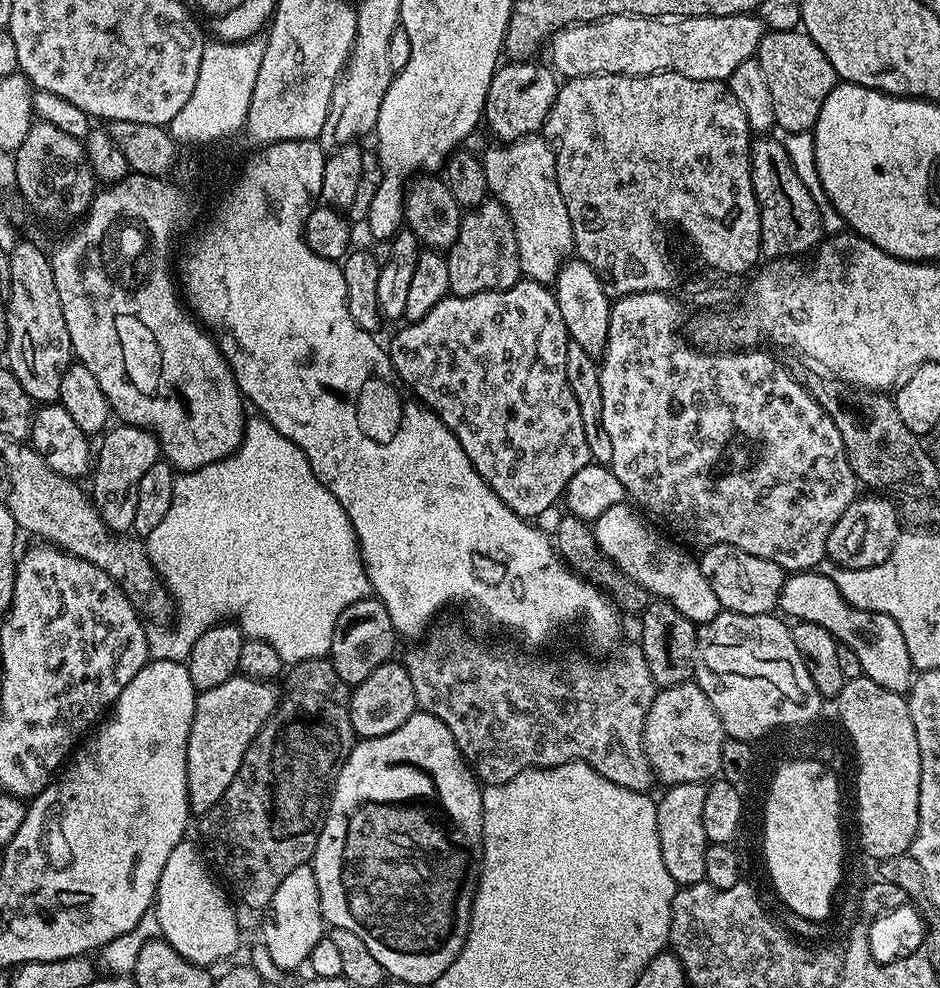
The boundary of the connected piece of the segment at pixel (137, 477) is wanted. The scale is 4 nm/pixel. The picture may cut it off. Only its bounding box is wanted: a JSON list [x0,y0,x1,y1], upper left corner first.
[90,422,162,534]

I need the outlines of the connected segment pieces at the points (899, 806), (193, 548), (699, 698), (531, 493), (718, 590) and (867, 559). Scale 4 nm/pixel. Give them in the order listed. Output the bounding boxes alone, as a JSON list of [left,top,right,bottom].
[[834,675,920,862],[146,414,372,665],[644,682,726,786],[386,278,593,518],[698,544,786,616],[826,494,902,570]]

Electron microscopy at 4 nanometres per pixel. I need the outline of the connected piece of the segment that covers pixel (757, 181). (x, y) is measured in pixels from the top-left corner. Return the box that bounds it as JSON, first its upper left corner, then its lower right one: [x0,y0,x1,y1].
[751,136,822,261]

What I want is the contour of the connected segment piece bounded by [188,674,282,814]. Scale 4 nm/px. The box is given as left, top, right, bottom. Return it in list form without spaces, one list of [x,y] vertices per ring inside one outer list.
[[[237,674],[222,682],[222,686],[197,695],[188,739],[188,807],[193,813],[209,812],[226,794],[226,786],[234,782],[250,742],[264,729],[264,723],[275,714],[282,699],[276,686]]]

